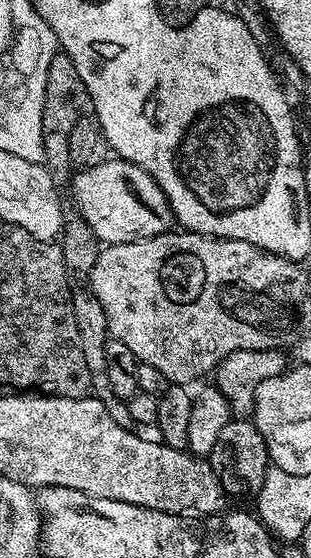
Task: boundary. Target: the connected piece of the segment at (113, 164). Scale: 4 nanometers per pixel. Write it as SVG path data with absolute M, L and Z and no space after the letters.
M108 159L105 163L97 163L97 167L79 169L69 182L71 197L75 200L74 208L83 216L85 223L93 227L93 235L104 246L117 243L129 243L136 239L145 239L153 235L172 232L177 222L175 213L169 207L169 199L165 199L165 191L157 187L157 183L145 170L122 159Z

